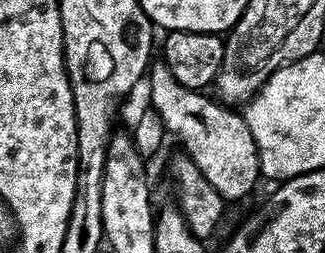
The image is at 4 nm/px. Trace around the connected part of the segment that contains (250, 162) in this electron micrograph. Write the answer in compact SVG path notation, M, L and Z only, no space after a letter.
M162 65L150 68L151 99L159 103L162 99L175 99L161 107L163 123L168 132L180 131L183 143L187 146L186 154L201 169L205 181L217 189L224 201L243 199L258 183L261 183L259 173L259 154L253 141L253 133L249 129L246 118L239 115L238 110L224 105L222 102L207 103L205 94L189 93Z

